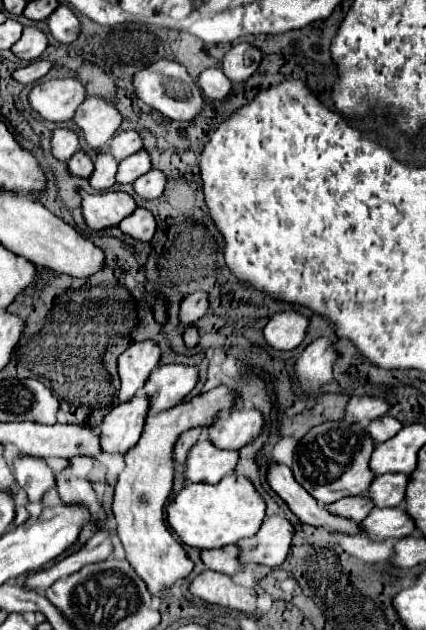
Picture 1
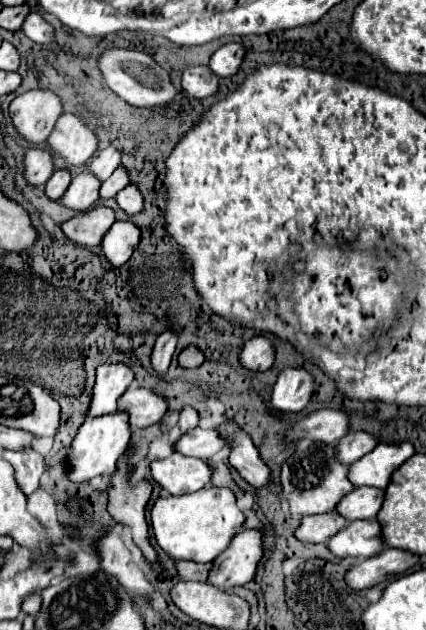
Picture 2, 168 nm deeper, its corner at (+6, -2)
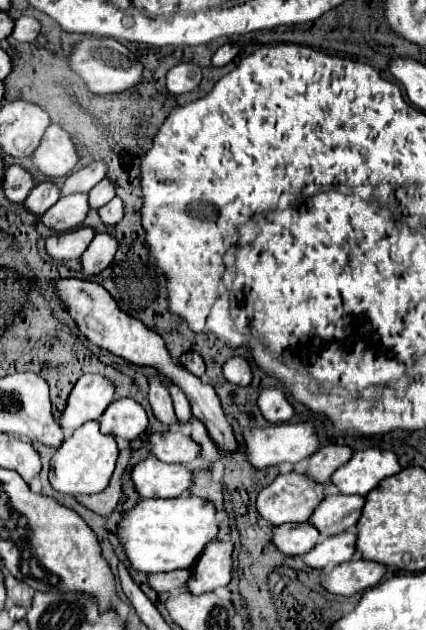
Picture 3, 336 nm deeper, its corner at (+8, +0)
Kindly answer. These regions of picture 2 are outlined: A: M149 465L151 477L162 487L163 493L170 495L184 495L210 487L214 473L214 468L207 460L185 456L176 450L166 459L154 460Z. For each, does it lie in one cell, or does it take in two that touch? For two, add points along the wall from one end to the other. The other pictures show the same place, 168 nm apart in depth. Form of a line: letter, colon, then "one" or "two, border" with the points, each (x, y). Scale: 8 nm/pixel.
A: one

